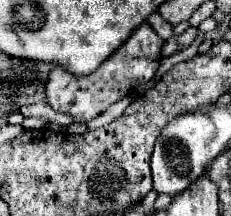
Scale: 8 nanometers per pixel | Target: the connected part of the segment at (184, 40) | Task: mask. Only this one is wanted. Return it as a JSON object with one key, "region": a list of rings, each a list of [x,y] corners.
{"region":[[[188,27],[182,35],[178,35],[178,37],[176,37],[176,41],[178,41],[180,49],[190,47],[190,45],[192,45],[192,41],[196,39],[196,35],[198,35],[198,29],[196,29],[196,27]]]}

